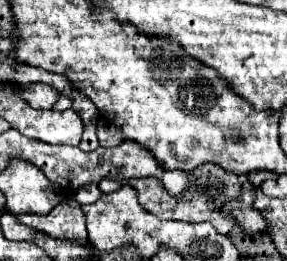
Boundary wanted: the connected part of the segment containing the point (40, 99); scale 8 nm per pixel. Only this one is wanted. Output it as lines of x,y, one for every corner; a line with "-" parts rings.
32,83
32,85
20,87
18,93
34,109
52,109
52,105
58,99
58,91
54,91
50,85
44,85
44,83

